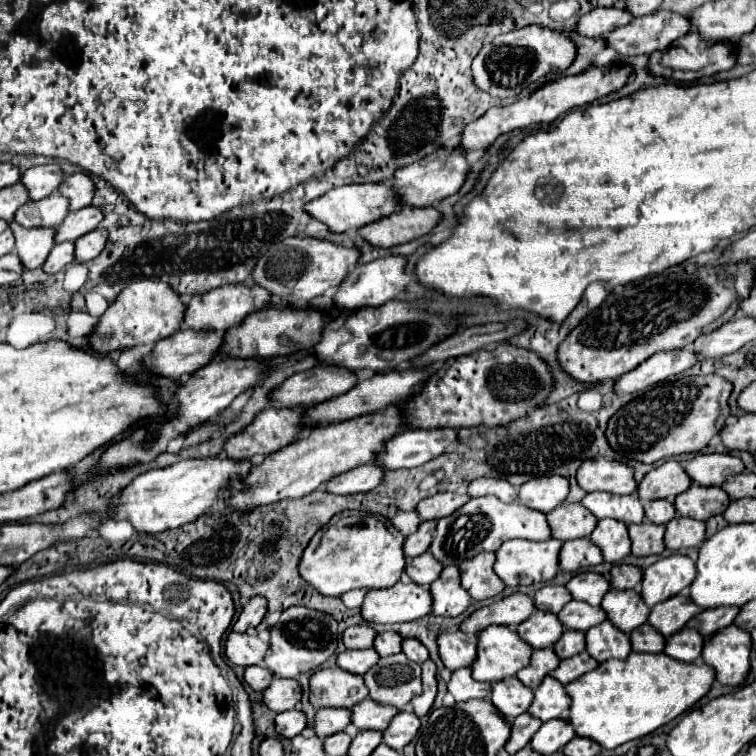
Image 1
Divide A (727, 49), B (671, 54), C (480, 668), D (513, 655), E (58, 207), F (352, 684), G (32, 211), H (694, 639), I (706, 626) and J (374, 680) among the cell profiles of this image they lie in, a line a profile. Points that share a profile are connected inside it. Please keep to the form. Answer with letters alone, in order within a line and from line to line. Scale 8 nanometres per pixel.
A B
C D
E G
F
H
I
J

